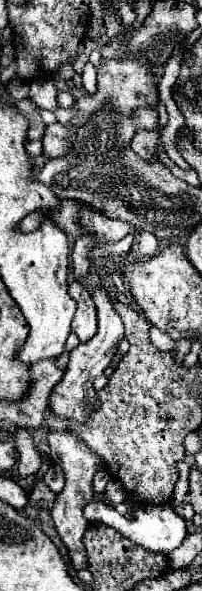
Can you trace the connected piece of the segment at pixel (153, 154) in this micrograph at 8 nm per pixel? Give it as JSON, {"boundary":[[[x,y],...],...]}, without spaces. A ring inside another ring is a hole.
{"boundary":[[[139,131],[133,137],[133,151],[139,157],[145,157],[145,161],[155,161],[157,159],[157,145],[159,143],[161,143],[161,135],[159,133]]]}

